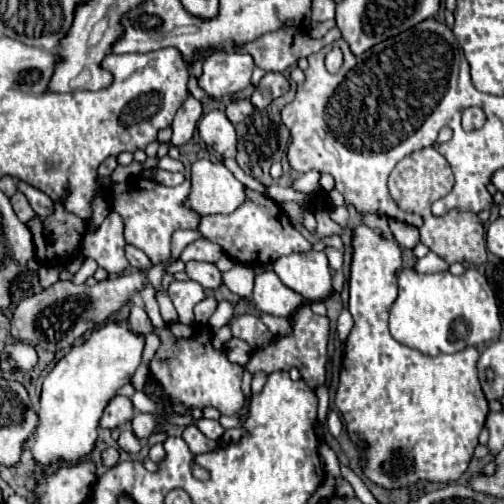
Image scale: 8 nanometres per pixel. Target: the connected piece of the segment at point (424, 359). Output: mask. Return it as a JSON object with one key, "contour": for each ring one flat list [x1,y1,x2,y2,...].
{"contour":[[366,225,354,229,354,261,350,275,350,313,354,317,354,329,346,341,336,407,344,417,350,439,364,439,368,443,368,449,362,451,366,477,386,489,410,487,416,481,458,481,458,477,468,469,488,415,488,401,482,393,476,371,480,353,474,347,466,347,464,351,452,355,430,357,398,343,390,335,388,309,396,301,396,271,400,267,402,253,392,237,386,237,384,231,376,231]]}

